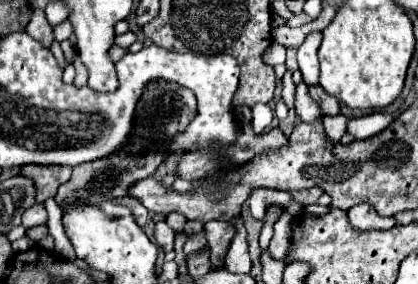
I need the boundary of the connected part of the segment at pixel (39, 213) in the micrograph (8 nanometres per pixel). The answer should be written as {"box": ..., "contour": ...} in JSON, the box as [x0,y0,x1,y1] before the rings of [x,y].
{"box":[22,204,48,228],"contour":[[[42,204],[32,206],[30,210],[26,210],[26,212],[22,214],[22,224],[24,224],[24,228],[32,228],[32,226],[46,224],[46,220],[48,220],[48,214],[46,214],[46,210],[44,210]]]}

